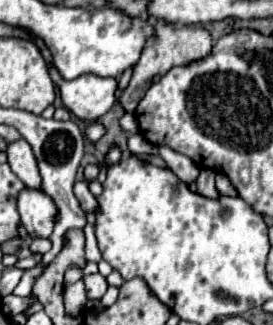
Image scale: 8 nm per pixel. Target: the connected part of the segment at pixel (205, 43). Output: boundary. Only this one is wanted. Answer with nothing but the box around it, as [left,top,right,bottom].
[120,18,212,114]

